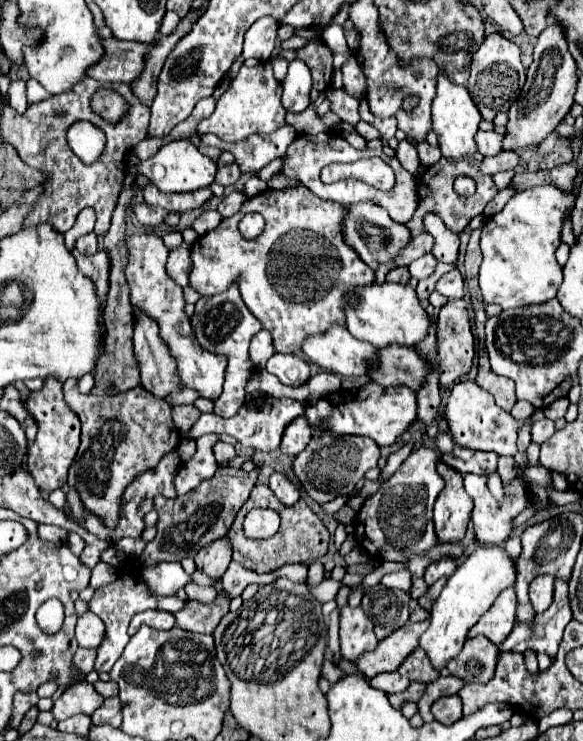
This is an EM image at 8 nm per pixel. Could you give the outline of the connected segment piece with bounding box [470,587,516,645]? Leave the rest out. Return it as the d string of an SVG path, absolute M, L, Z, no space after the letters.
M514 587L504 589L492 607L482 615L482 619L470 629L470 637L478 633L486 635L492 643L500 645L516 623L516 593Z

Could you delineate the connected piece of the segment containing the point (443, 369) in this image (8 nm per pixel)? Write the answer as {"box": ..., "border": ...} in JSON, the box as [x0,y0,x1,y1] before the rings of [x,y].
{"box":[436,301,474,389],"border":[[[448,301],[438,311],[436,329],[440,387],[448,389],[448,385],[470,371],[474,359],[474,337],[464,301]]]}

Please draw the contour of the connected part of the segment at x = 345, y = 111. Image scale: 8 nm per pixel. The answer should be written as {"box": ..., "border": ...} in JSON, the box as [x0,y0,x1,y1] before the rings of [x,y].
{"box":[325,88,360,126],"border":[[[328,88],[325,99],[331,102],[331,110],[336,113],[341,121],[355,126],[360,121],[359,101],[341,89]]]}

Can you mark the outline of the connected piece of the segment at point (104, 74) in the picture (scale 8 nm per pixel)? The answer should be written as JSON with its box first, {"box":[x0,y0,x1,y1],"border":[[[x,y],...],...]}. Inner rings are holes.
{"box":[88,37,148,83],"border":[[[100,37],[100,43],[104,47],[104,55],[88,69],[88,77],[98,79],[100,83],[130,83],[128,75],[140,75],[144,67],[144,51],[148,47],[104,37]]]}

